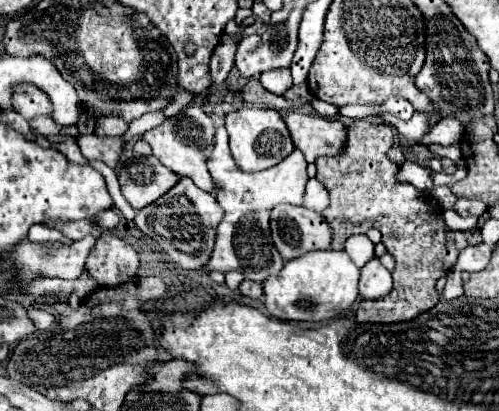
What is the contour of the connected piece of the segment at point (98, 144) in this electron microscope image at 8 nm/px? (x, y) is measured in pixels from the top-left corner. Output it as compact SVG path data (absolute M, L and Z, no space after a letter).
M81 135L79 137L81 153L87 159L101 159L109 167L115 167L119 161L119 153L123 143L117 137L97 137L97 135Z

